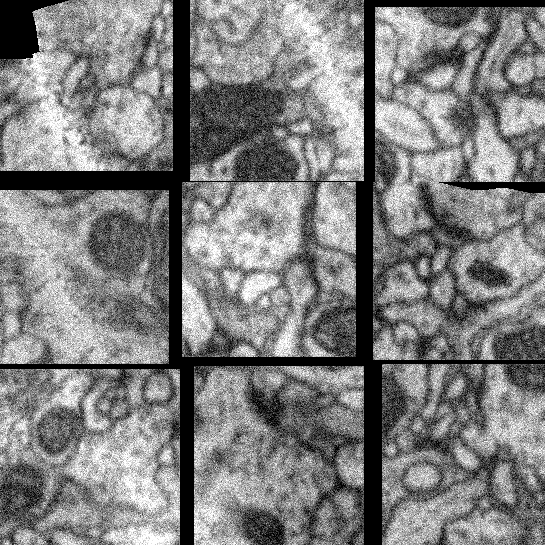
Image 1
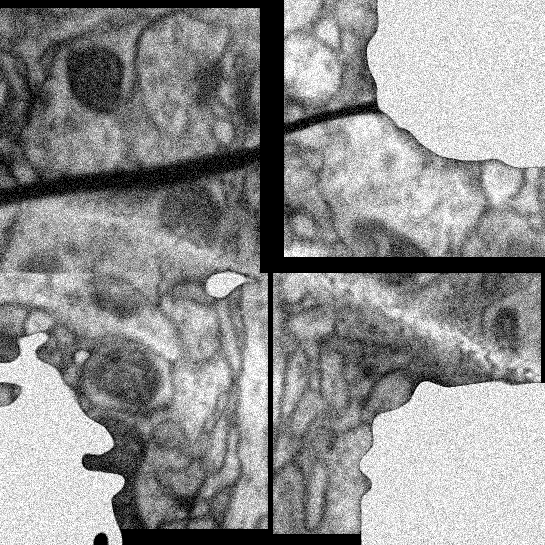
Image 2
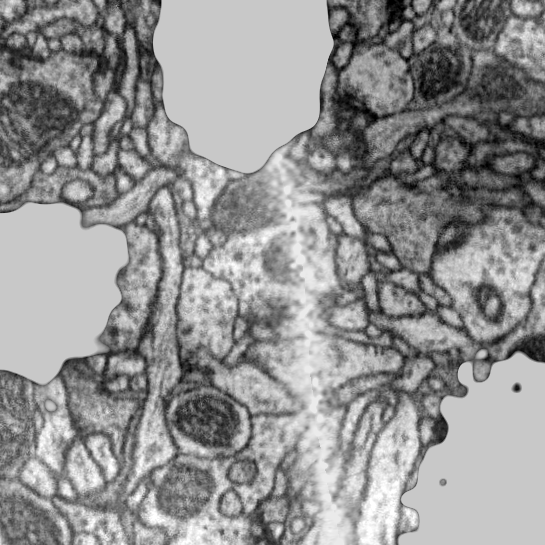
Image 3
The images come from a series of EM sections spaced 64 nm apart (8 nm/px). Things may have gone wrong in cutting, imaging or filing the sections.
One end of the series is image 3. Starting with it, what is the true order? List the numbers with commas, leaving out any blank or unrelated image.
3, 1, 2

